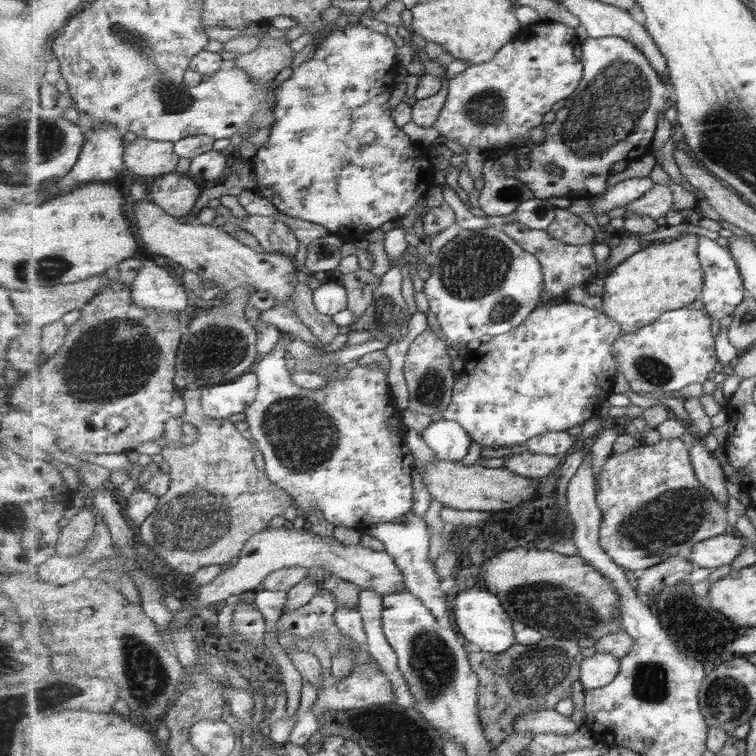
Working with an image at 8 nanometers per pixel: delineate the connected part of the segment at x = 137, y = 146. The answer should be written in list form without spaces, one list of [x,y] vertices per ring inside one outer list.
[[[136,137],[125,148],[125,167],[139,176],[159,176],[175,172],[179,157],[174,142]]]

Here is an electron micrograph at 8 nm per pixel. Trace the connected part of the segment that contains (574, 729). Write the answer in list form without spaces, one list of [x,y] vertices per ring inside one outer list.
[[[537,710],[537,712],[529,712],[523,714],[515,720],[515,733],[533,733],[533,736],[539,733],[555,733],[558,735],[569,736],[569,734],[577,734],[580,728],[577,722],[555,710]]]

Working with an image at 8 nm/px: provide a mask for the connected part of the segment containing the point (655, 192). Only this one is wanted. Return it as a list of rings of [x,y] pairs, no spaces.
[[[656,184],[656,186],[647,192],[639,200],[630,202],[626,205],[626,214],[645,214],[651,216],[655,220],[667,216],[668,212],[673,206],[673,192],[669,190],[668,186],[663,184]]]

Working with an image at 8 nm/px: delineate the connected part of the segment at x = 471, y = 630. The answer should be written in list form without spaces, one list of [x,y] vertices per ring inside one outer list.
[[[480,586],[463,590],[453,600],[453,610],[459,632],[476,649],[493,654],[501,654],[517,644],[514,620],[508,610],[505,610],[504,603],[493,592],[482,589]]]

